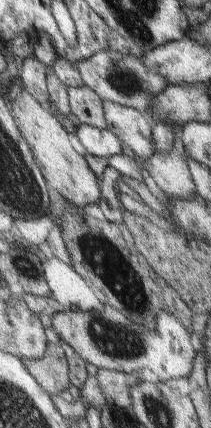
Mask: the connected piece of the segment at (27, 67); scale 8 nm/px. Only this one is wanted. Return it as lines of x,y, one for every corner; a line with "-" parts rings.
35,54
24,60
20,78
29,94
38,98
43,105
50,102
47,65

